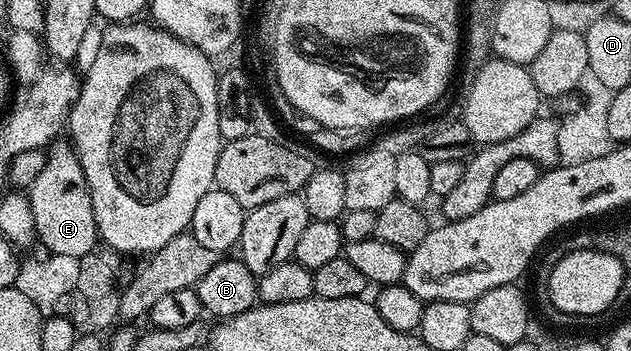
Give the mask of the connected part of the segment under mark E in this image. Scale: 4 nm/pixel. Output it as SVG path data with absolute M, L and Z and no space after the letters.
M57 138L49 144L45 153L46 162L43 170L35 176L35 180L27 187L31 214L35 214L36 239L46 249L46 253L55 255L73 255L82 257L92 253L98 247L97 223L95 222L95 210L91 206L91 190L87 186L87 178L83 174L83 166L77 157L77 150L68 139Z

